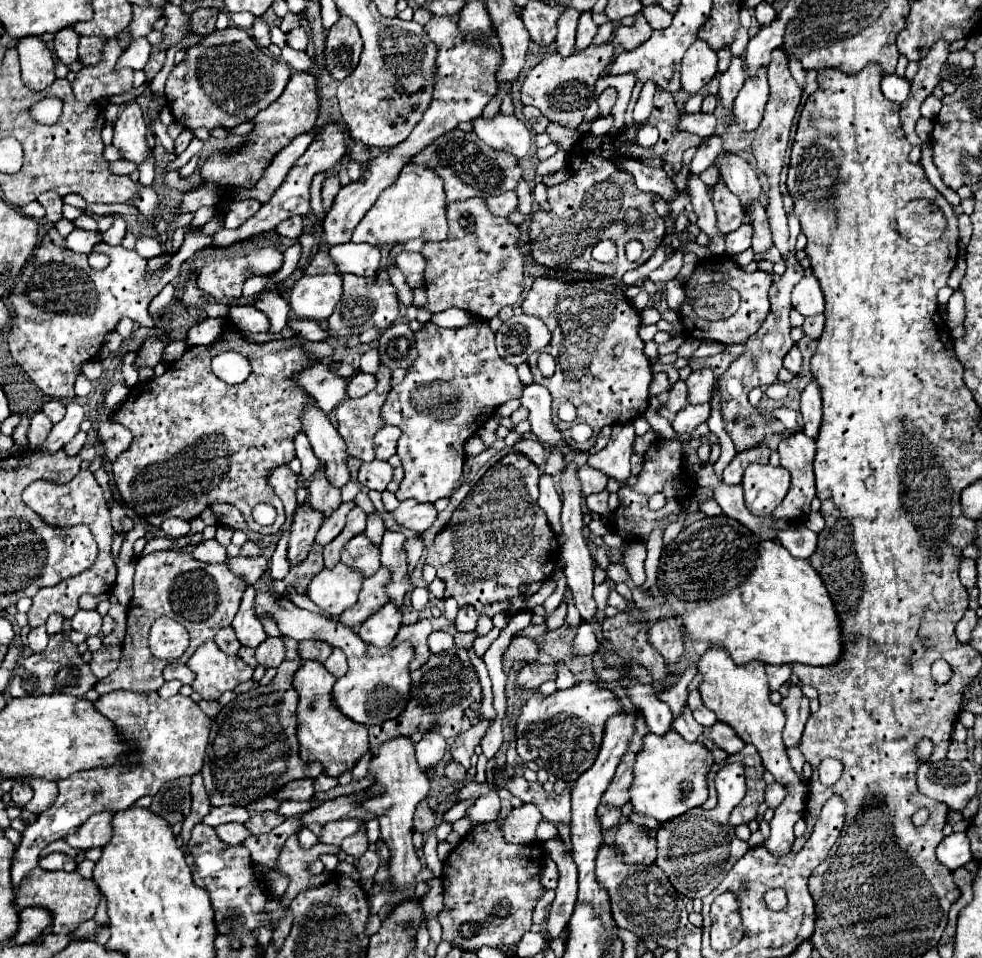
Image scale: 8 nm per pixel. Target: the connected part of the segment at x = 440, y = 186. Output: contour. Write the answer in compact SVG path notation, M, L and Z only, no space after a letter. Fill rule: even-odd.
M406 165L396 183L380 193L378 201L356 225L352 241L370 245L396 245L400 241L412 239L442 241L448 235L446 207L448 201L444 193L444 181L428 167Z

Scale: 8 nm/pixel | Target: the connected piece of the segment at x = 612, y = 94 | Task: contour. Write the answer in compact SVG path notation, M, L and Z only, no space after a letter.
M612 87L602 91L602 95L598 97L598 107L600 107L600 111L604 113L602 117L610 115L610 109L614 107L614 103L616 103L616 97L618 97L618 93L616 93L616 89L612 89Z

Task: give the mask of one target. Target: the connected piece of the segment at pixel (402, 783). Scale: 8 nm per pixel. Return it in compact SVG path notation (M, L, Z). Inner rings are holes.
M394 739L390 743L384 743L378 751L378 755L372 757L368 771L374 775L374 789L382 789L384 793L380 797L368 799L362 803L370 813L376 815L380 823L380 833L384 843L388 845L392 859L390 859L390 887L400 891L400 887L410 885L416 875L420 873L420 859L416 857L416 849L412 845L412 815L416 805L426 799L430 791L430 781L424 771L418 771L418 763L414 757L414 743L410 739Z

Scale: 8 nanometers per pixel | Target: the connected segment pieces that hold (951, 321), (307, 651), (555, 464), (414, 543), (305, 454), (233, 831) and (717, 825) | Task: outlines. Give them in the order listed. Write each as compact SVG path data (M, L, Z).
M954 291L954 295L950 297L948 307L946 307L946 315L948 315L946 325L950 329L956 329L956 327L960 327L964 323L964 299L962 299L960 291Z
M300 641L300 657L304 661L314 659L324 663L330 657L330 653L332 653L332 647L324 641Z
M552 451L546 465L544 465L544 473L546 475L556 475L556 473L562 473L562 467L566 467L566 461L564 461L562 453Z
M412 535L412 537L406 539L404 551L406 551L406 557L408 557L408 575L412 575L412 571L416 569L416 563L418 563L418 559L422 555L422 549L424 549L424 545L422 545L420 535Z
M300 433L300 435L294 439L294 443L296 443L296 455L298 455L300 463L302 463L302 477L308 481L308 479L322 467L322 463L320 463L320 459L314 455L314 451L312 451L312 447L310 447L310 441L308 441L308 437L306 437L304 433Z
M224 823L224 825L218 825L216 831L218 831L218 837L230 845L244 843L250 837L250 831L242 823Z
M738 763L724 765L718 771L716 779L726 781L724 803L720 793L720 803L712 811L706 811L702 807L690 809L680 817L662 823L656 835L656 841L658 841L656 865L664 869L674 889L688 899L696 899L696 897L704 899L708 893L712 893L720 885L720 881L728 875L728 871L734 867L734 863L750 849L746 841L740 841L734 835L734 827L728 821L732 809L740 803L740 799L746 793L742 765Z

